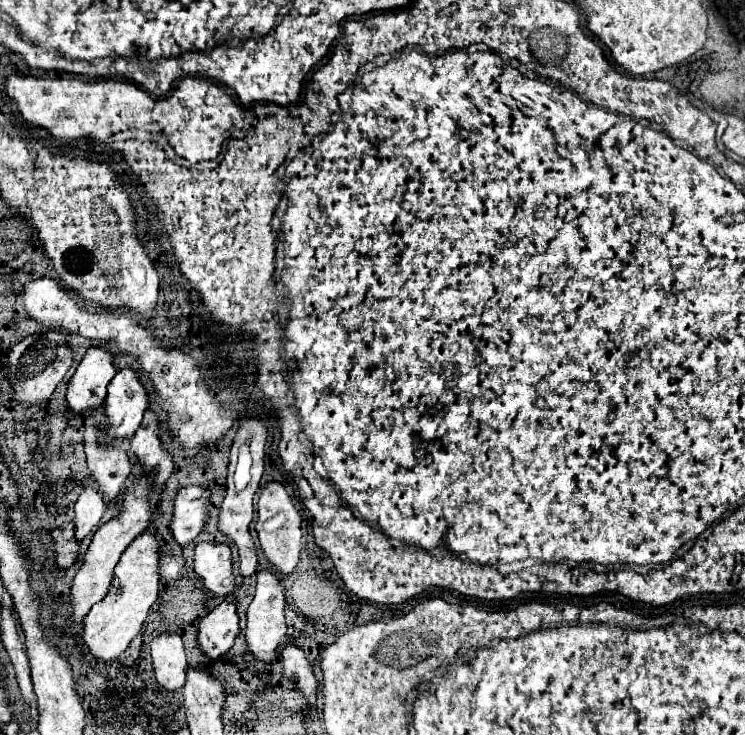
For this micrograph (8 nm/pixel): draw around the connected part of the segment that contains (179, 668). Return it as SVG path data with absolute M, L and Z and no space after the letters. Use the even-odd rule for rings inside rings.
M164 632L152 640L152 660L156 680L170 692L184 686L186 680L186 648L182 636L176 632Z

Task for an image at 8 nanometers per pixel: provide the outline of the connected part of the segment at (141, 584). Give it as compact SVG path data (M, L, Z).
M150 528L146 532L142 532L122 554L118 566L116 566L116 578L112 582L112 588L108 590L106 598L100 600L98 604L92 606L92 610L86 614L84 618L84 644L88 646L88 650L102 658L102 660L110 660L120 656L128 644L132 642L132 638L140 632L150 606L156 602L158 598L158 588L160 588L160 542L156 538L158 530Z

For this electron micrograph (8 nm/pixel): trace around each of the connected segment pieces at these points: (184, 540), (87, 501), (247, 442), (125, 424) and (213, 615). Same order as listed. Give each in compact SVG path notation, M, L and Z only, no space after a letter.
M186 486L180 488L174 500L174 518L170 524L172 536L180 546L196 540L204 530L206 512L210 506L210 488L208 486Z
M86 488L78 496L78 500L74 504L74 512L76 512L74 522L76 522L76 538L78 540L86 538L90 532L94 532L98 528L98 524L104 516L104 510L106 510L106 506L104 506L102 494L98 490Z
M244 418L236 430L232 448L230 448L230 462L228 462L228 484L226 484L226 498L222 502L222 512L218 520L220 532L230 536L230 540L236 544L236 550L240 554L240 574L244 578L252 576L258 566L256 546L250 536L250 522L254 512L254 492L260 484L262 472L264 472L264 444L268 436L268 424L262 420Z
M124 368L118 370L118 374L108 384L108 396L106 396L106 416L108 416L108 432L112 436L132 436L136 428L142 424L142 416L148 408L148 394L144 384L140 382L140 374L136 368Z
M226 598L202 620L198 642L210 660L216 660L234 646L234 640L240 632L238 620L236 602L232 598Z

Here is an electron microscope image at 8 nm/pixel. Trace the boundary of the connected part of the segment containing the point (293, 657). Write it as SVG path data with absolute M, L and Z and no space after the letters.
M294 642L286 644L286 648L282 652L282 662L284 662L284 674L288 678L292 678L306 696L318 694L318 680L312 672L312 666L310 666L306 654Z

